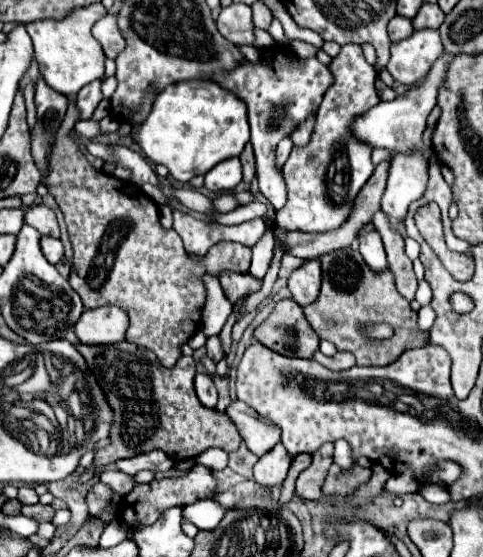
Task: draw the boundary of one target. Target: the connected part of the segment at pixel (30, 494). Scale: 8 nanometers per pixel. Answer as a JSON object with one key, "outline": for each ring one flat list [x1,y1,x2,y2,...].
{"outline":[[23,485,23,487,19,487,19,497,17,497,23,505,35,505,35,503,39,503,39,495,35,493,35,489,33,487,29,487,29,485]]}

